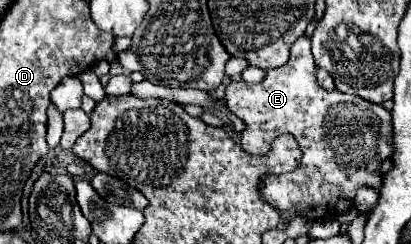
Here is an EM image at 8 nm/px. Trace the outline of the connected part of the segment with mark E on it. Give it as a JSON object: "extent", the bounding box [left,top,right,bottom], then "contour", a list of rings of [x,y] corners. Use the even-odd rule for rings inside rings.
{"extent":[225,37,393,221],"contour":[[[301,37],[291,47],[289,63],[279,69],[267,71],[267,79],[261,83],[245,83],[231,81],[225,91],[227,107],[233,115],[237,115],[245,123],[245,131],[241,133],[241,147],[251,155],[265,155],[271,149],[271,143],[277,135],[291,133],[301,145],[303,157],[295,171],[269,175],[261,187],[261,195],[267,203],[271,203],[285,221],[291,221],[297,215],[309,219],[331,219],[335,215],[335,203],[341,197],[355,197],[355,191],[363,185],[379,189],[383,175],[379,173],[379,165],[383,159],[389,159],[393,153],[391,145],[391,113],[381,105],[369,103],[357,95],[341,93],[341,91],[325,91],[315,81],[315,67],[311,55],[309,37]]]}

